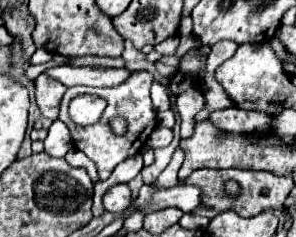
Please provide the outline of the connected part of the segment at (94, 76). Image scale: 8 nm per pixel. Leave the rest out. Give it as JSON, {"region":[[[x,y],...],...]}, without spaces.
{"region":[[[59,65],[45,71],[51,79],[57,79],[65,87],[89,85],[89,87],[113,87],[129,77],[127,69],[105,69],[105,67],[71,67]]]}

